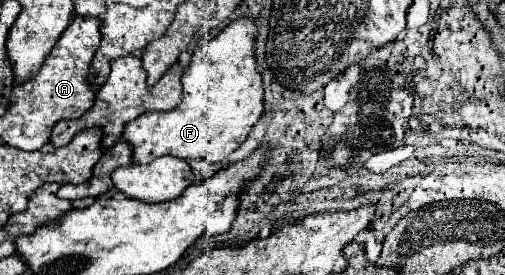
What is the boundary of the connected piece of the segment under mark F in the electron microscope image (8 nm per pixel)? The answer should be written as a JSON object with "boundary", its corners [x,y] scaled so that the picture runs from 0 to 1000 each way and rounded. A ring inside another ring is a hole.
{"boundary":[[[463,73],[448,95],[432,131],[388,175],[372,262],[360,269],[360,364],[337,407],[289,407],[269,436],[246,458],[242,502],[261,531],[261,582],[269,596],[297,596],[317,567],[349,567],[360,582],[388,575],[416,593],[440,589],[451,560],[471,545],[479,516],[491,502],[503,451],[515,436],[523,407],[523,327],[519,327],[519,269],[507,255],[503,218],[503,131],[507,87],[499,73]]]}

